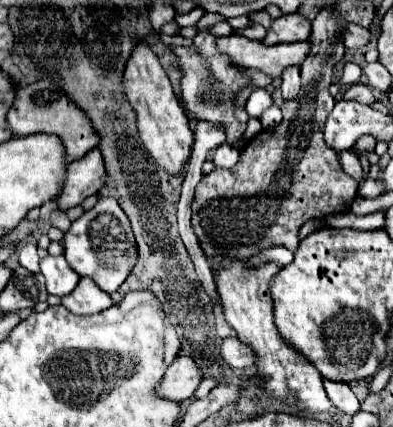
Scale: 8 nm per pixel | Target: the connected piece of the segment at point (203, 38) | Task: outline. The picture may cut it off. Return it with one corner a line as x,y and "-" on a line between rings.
201,29
197,37
193,39
195,49
193,47
171,47
171,51
179,59
179,69
183,75
181,77
181,99
189,111
189,117
193,117
195,121
209,121
215,127
223,127
227,133
227,143
235,145
243,137
247,129
247,121
249,121
249,113
245,111
245,107
235,107
233,103
235,97
247,85
269,87
271,77
257,69
239,67
225,53
217,51
215,41
217,37
209,29

